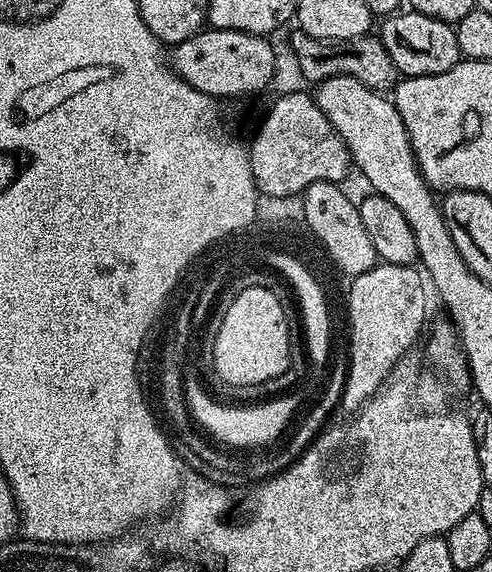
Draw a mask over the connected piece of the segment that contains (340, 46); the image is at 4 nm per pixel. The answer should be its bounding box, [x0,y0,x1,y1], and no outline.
[289,31,400,95]

